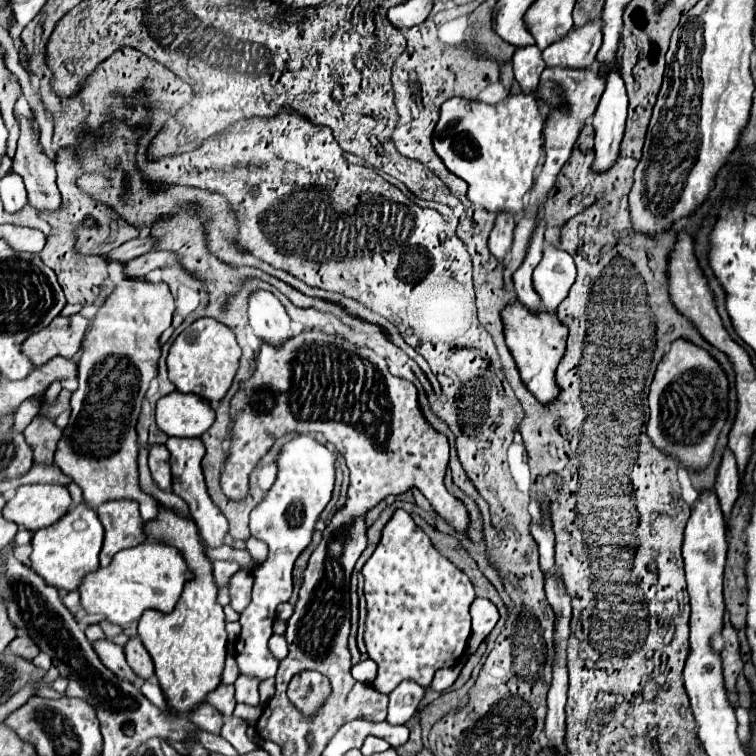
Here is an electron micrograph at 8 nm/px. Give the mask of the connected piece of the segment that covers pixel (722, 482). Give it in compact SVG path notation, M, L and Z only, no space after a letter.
M726 450L720 472L718 472L718 480L716 480L716 494L718 494L726 522L730 520L732 508L738 498L738 484L740 484L740 478L738 478L738 470L736 470L736 460L732 458L732 452Z

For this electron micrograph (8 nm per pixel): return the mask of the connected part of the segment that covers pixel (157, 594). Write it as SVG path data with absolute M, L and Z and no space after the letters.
M146 540L134 548L120 550L112 558L110 566L98 568L84 576L78 586L80 606L88 614L106 616L112 624L128 624L138 620L148 608L170 612L180 598L184 582L190 578L192 572L176 548Z

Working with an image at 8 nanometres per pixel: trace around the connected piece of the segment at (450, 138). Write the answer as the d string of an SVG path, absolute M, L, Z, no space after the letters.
M510 94L506 100L490 106L480 100L450 98L440 108L440 122L432 136L436 154L442 158L446 168L468 182L468 200L488 212L510 212L520 214L524 210L524 194L534 186L534 168L540 160L544 118L540 116L536 98L532 94Z

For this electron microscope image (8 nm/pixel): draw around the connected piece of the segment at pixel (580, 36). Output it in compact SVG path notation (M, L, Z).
M590 22L590 26L572 30L560 42L550 44L542 52L542 60L546 62L546 68L590 68L596 60L596 52L600 50L600 40L600 22Z

